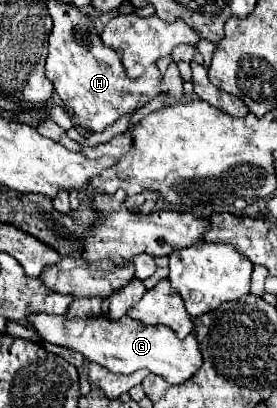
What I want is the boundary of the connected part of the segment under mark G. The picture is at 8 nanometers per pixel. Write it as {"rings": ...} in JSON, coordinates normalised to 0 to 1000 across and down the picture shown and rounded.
{"rings":[[[134,767],[134,772],[105,777],[105,792],[148,821],[155,836],[177,836],[177,841],[285,860],[292,870],[307,870],[314,885],[357,890],[379,904],[394,904],[408,914],[437,914],[437,919],[466,919],[466,914],[502,909],[502,904],[538,904],[552,919],[588,924],[603,939],[646,944],[646,939],[668,939],[682,924],[697,924],[697,914],[711,914],[711,904],[733,890],[733,875],[726,875],[726,860],[718,860],[718,836],[711,836],[711,826],[697,816],[682,826],[668,826],[668,831],[646,831],[603,797],[509,797],[502,787],[480,787],[458,772],[437,787],[401,787],[386,777],[307,777],[307,782],[264,777],[264,782],[249,782],[242,772]]]}

